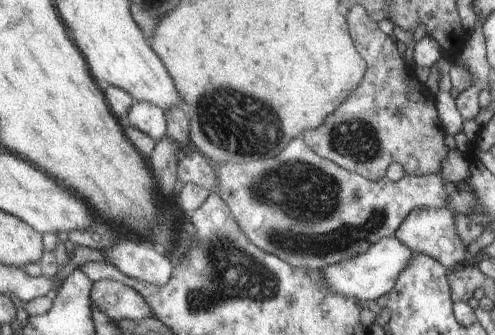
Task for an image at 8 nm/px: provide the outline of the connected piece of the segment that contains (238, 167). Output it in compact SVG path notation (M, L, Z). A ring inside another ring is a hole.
M295 138L273 158L215 166L219 178L217 194L245 236L261 250L283 258L295 268L323 270L353 260L379 240L391 238L415 208L445 208L447 204L441 174L405 174L399 182L391 182L385 176L367 180L319 158L307 150L301 138Z

